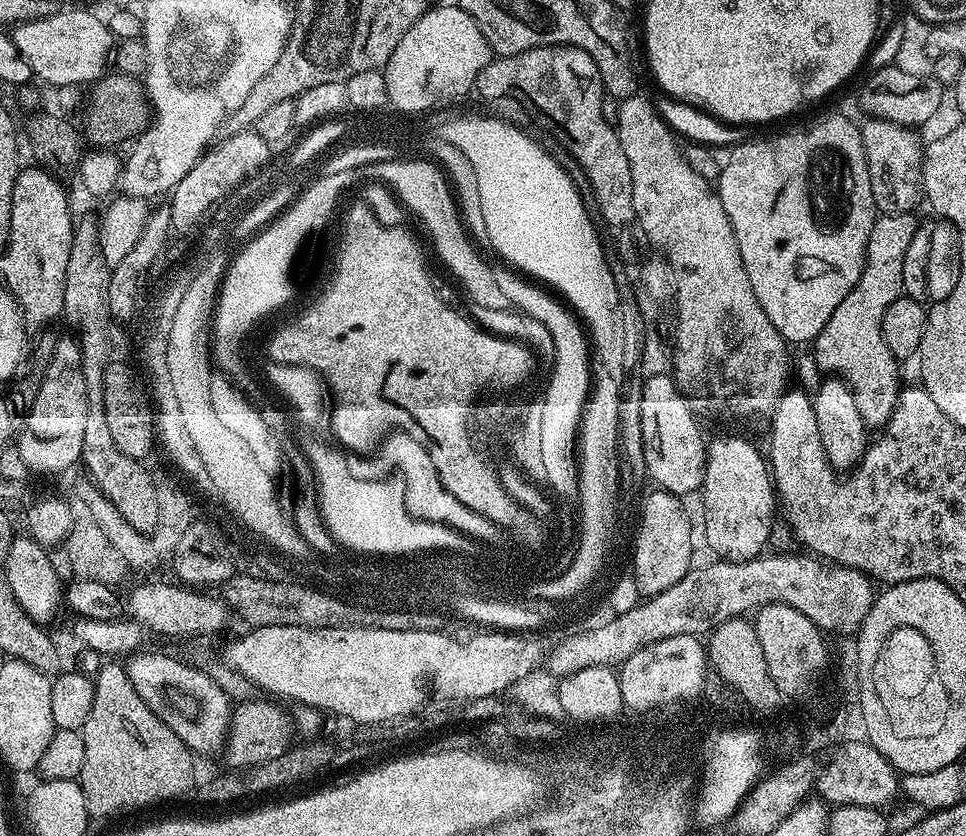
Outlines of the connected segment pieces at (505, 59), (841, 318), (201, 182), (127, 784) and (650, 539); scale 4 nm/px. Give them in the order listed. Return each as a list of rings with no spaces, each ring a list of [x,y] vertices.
[[[547,44],[522,54],[496,56],[478,74],[474,92],[484,102],[493,95],[512,93],[541,111],[541,119],[559,132],[568,141],[568,147],[580,157],[588,176],[592,177],[604,216],[622,226],[635,221],[630,162],[626,162],[613,121],[602,114],[602,102],[606,95],[604,83],[598,74],[598,66],[594,66],[594,58],[590,58],[586,50],[575,48],[573,44]]]
[[[916,212],[877,215],[866,242],[862,274],[854,290],[850,290],[850,294],[846,294],[846,298],[842,298],[842,303],[834,309],[834,314],[830,314],[830,322],[822,326],[812,345],[821,373],[843,380],[848,385],[854,394],[854,402],[858,404],[858,414],[872,430],[887,424],[896,409],[896,401],[900,399],[901,365],[896,356],[890,354],[890,346],[886,346],[882,338],[882,314],[886,314],[886,306],[890,306],[890,302],[904,295],[902,265],[906,249],[914,239],[917,223]]]
[[[254,130],[233,132],[223,138],[225,140],[219,141],[217,139],[200,157],[200,161],[192,167],[190,174],[186,174],[186,178],[182,178],[182,182],[178,182],[178,186],[172,189],[170,201],[174,204],[174,223],[178,226],[185,228],[194,227],[195,222],[203,214],[204,208],[209,208],[212,205],[212,200],[219,198],[220,192],[224,192],[230,185],[236,184],[243,172],[252,172],[252,168],[256,168],[256,164],[262,163],[266,144],[262,138],[257,136]]]
[[[108,662],[100,673],[95,673],[94,683],[94,706],[90,710],[90,718],[86,718],[83,726],[84,741],[86,742],[86,762],[82,762],[82,774],[78,781],[82,794],[86,798],[86,806],[93,817],[112,816],[115,812],[124,812],[127,808],[144,808],[147,804],[156,804],[159,800],[176,800],[179,796],[184,796],[188,791],[193,791],[197,783],[196,764],[194,753],[191,748],[187,748],[138,698],[138,690],[128,677],[128,669],[123,663]]]
[[[652,490],[642,500],[648,507],[644,515],[644,532],[640,532],[638,555],[633,562],[635,584],[641,597],[657,596],[674,582],[682,579],[693,567],[692,561],[692,524],[684,513],[681,497],[671,492]]]

